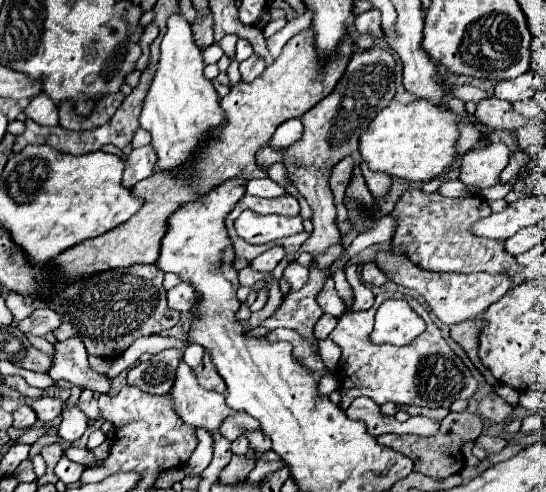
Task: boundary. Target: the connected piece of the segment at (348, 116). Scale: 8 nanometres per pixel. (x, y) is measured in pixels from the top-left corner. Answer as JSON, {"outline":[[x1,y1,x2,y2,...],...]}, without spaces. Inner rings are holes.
{"outline":[[369,48,353,52,349,58,349,64,345,68,343,78,335,86,335,90,315,104,301,120,305,122,305,130,301,140,297,140,291,148,285,150,283,162,287,166,291,182,297,186,299,194,307,200,307,204,313,210,311,222,313,232,307,238,307,242,301,246,295,254,287,255,271,272,275,282,279,283,284,269,288,264,297,260,303,252,311,254,323,254,331,246,343,244,343,236,337,226,337,208,333,202,333,194,329,188,331,168,343,160,345,156,353,154,359,148,359,136,369,126,369,122,393,100,395,96,395,56,389,50,383,48],[357,120,363,120,363,126,357,124]]}

